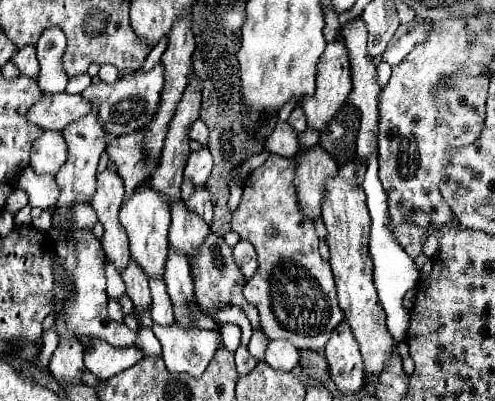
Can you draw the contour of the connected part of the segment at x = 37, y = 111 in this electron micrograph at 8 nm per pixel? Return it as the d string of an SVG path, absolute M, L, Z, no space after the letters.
M44 93L40 103L28 111L28 121L50 131L64 131L76 119L88 115L92 105L82 99L82 95L68 95L68 93Z

